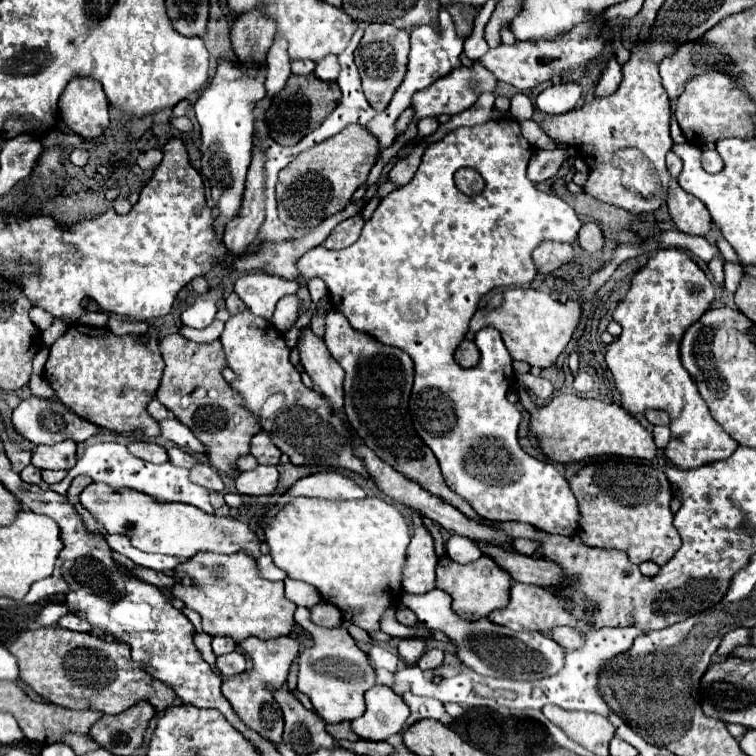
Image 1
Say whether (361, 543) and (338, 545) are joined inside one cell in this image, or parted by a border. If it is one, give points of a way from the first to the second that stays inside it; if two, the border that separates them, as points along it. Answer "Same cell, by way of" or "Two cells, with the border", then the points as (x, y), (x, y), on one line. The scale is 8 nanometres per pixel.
Same cell, by way of (350, 539)

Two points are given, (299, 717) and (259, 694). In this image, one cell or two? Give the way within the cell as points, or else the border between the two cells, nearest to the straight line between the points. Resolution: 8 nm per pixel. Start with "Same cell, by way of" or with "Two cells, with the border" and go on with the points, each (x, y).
Two cells, with the border (283, 742), (285, 724), (283, 712), (280, 703), (276, 702), (270, 688), (280, 687), (286, 683)

